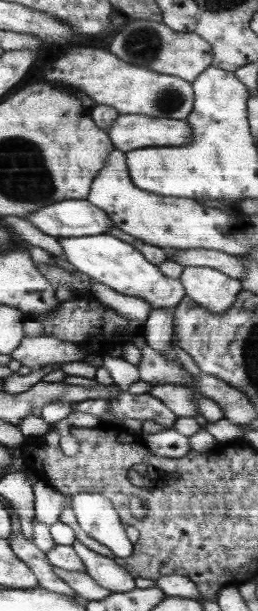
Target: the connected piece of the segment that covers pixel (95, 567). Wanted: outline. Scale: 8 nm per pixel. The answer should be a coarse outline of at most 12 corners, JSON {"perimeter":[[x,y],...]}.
{"perimeter":[[78,539],[71,547],[87,575],[112,592],[136,587],[134,577]]}

